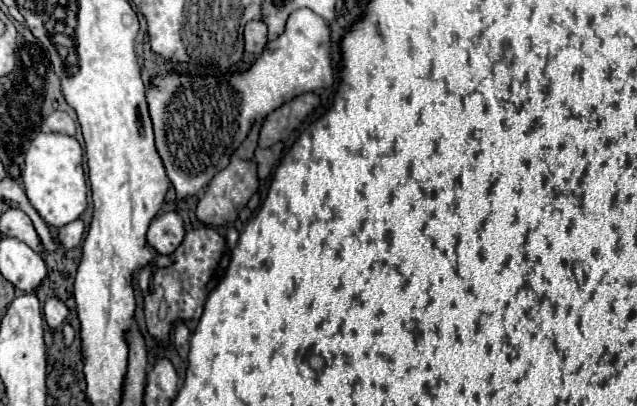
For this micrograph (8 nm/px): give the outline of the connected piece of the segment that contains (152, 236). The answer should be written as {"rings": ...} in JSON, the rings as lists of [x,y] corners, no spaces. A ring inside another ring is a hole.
{"rings":[[[166,212],[152,220],[148,230],[148,244],[154,246],[160,254],[170,254],[178,248],[184,238],[184,224],[176,212]]]}

